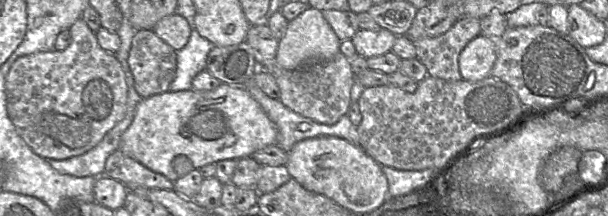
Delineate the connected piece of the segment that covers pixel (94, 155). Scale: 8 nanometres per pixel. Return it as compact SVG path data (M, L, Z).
M136 108L133 113L125 112L124 118L118 122L103 139L91 150L82 155L70 157L68 159L56 160L45 158L46 161L58 172L76 177L105 175L106 159L119 147L122 134L131 125Z

